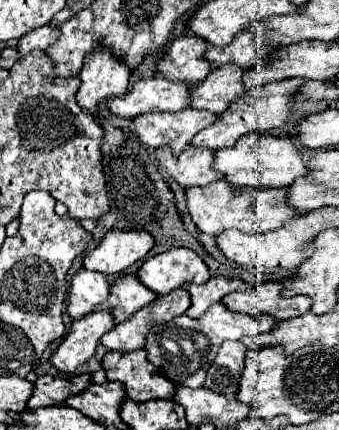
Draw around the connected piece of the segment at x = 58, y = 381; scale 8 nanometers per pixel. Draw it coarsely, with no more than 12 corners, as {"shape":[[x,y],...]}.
{"shape":[[43,375],[27,407],[63,405],[91,385],[81,375],[81,389],[71,379]]}

